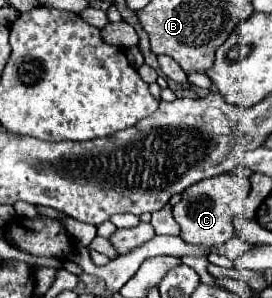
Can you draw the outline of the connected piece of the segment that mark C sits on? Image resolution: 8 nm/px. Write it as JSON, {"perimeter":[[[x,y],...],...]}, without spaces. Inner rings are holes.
{"perimeter":[[[234,172],[226,176],[214,176],[208,180],[200,180],[200,184],[192,184],[192,188],[186,188],[182,192],[182,200],[172,208],[172,214],[182,228],[180,238],[188,244],[204,244],[208,248],[224,244],[226,240],[234,236],[233,216],[241,215],[246,218],[244,214],[240,214],[240,210],[249,192],[249,177],[240,177],[234,175]]]}

